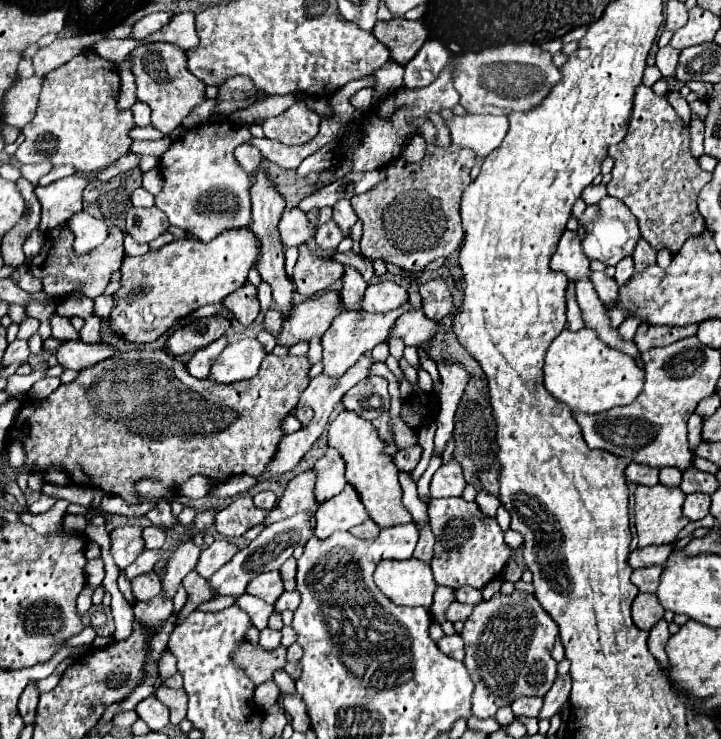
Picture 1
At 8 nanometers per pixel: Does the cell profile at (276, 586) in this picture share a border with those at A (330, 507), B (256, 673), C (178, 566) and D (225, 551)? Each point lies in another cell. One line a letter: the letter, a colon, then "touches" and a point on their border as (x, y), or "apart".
A: apart
B: apart
C: apart
D: apart

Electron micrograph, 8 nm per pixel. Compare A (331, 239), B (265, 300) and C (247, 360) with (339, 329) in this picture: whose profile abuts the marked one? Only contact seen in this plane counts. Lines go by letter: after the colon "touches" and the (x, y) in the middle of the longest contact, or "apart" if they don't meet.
A: apart
B: apart
C: apart

